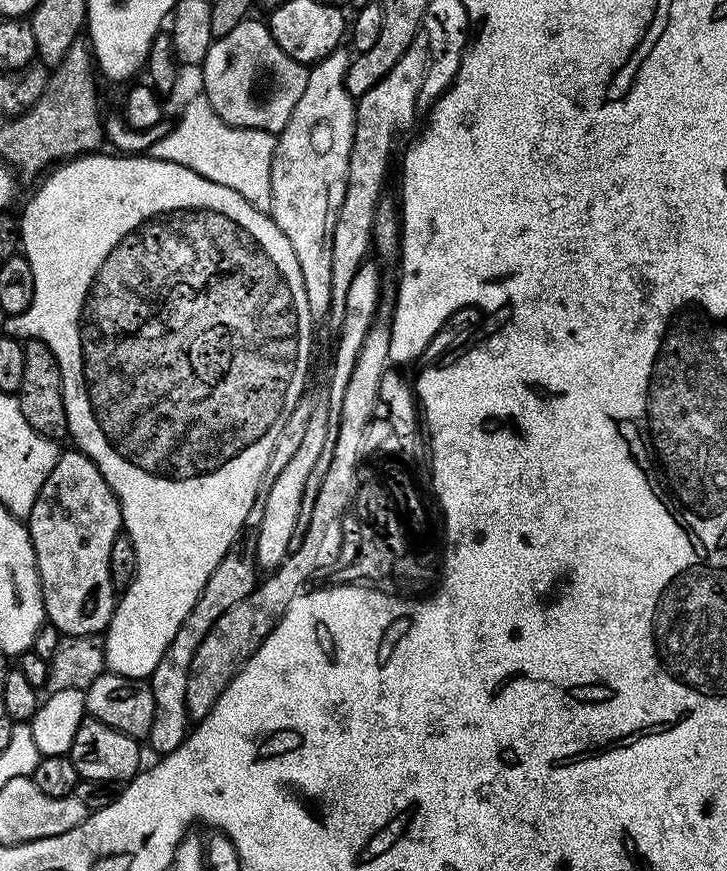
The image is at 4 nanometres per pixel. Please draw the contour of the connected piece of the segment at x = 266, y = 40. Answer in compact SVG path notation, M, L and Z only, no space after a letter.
M263 19L243 20L230 34L213 39L202 65L203 95L227 124L279 134L290 122L298 100L306 91L309 69L278 46Z

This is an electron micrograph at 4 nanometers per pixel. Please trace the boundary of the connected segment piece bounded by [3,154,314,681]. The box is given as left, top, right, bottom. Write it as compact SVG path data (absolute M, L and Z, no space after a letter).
M148 154L100 155L80 156L53 167L43 177L43 180L45 179L44 185L29 198L28 205L24 208L24 213L18 216L22 255L30 262L30 270L34 270L34 302L26 314L7 317L3 321L5 323L3 331L17 338L40 340L46 346L50 346L54 358L58 358L58 366L62 374L62 390L64 391L64 401L66 402L68 435L71 443L76 443L73 445L89 456L94 462L94 466L98 466L98 470L102 470L102 478L106 478L110 490L114 490L114 494L118 498L120 509L122 510L122 522L124 523L123 531L136 551L138 570L136 571L136 580L130 582L128 589L116 601L116 609L112 615L112 620L108 623L107 633L102 640L104 663L109 673L116 673L125 676L127 679L143 681L145 678L151 677L152 671L158 666L158 662L162 662L170 642L174 642L174 634L178 634L178 630L186 622L190 610L194 610L194 602L198 602L198 598L203 594L210 574L214 574L218 562L224 560L225 556L228 555L228 551L232 549L233 544L236 543L241 535L246 522L246 514L250 514L250 506L254 506L254 498L261 495L262 485L265 483L266 466L270 462L270 454L274 454L274 446L278 446L278 434L282 434L286 422L290 422L294 410L305 399L304 383L308 380L308 367L312 364L312 327L314 327L314 321L310 314L310 306L306 300L306 286L302 282L302 270L298 266L298 258L294 254L294 246L290 246L286 234L282 234L282 230L272 221L272 217L268 212L259 212L257 208L250 206L250 202L246 202L246 198L242 198L242 194L238 194L238 190L230 190L230 186L218 186L218 182L210 182L206 178L202 178L202 174L194 174L194 170L186 170L186 166L178 166L174 162L153 160L151 155Z

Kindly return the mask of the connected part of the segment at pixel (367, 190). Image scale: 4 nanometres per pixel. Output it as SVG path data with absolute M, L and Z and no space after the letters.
M420 31L414 38L410 50L398 58L398 66L378 82L378 86L366 90L366 94L359 97L356 105L356 133L354 134L354 146L350 154L350 170L348 171L348 186L346 198L342 204L338 218L338 226L334 230L334 270L332 271L332 310L330 313L331 323L340 326L344 322L346 314L346 298L350 294L350 288L361 266L369 259L368 251L372 248L372 231L376 228L376 207L380 204L380 195L384 192L384 183L388 180L388 167L392 164L392 151L396 148L396 135L404 132L412 124L416 116L416 106L421 103L420 91L424 75L428 68L428 44L427 35Z

